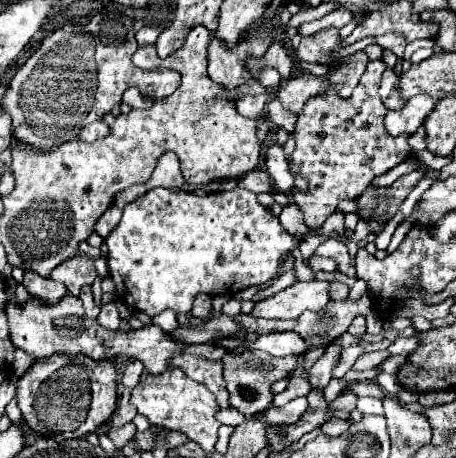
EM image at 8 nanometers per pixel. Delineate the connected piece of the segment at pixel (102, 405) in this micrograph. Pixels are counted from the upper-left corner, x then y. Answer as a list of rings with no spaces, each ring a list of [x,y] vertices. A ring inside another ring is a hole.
[[[63,357],[55,361],[41,361],[37,359],[27,373],[17,381],[17,403],[23,413],[23,421],[37,433],[51,437],[55,441],[63,439],[73,439],[73,437],[83,437],[91,431],[95,431],[99,425],[111,419],[115,405],[117,405],[117,367],[113,359],[103,359],[95,361],[89,357]]]

